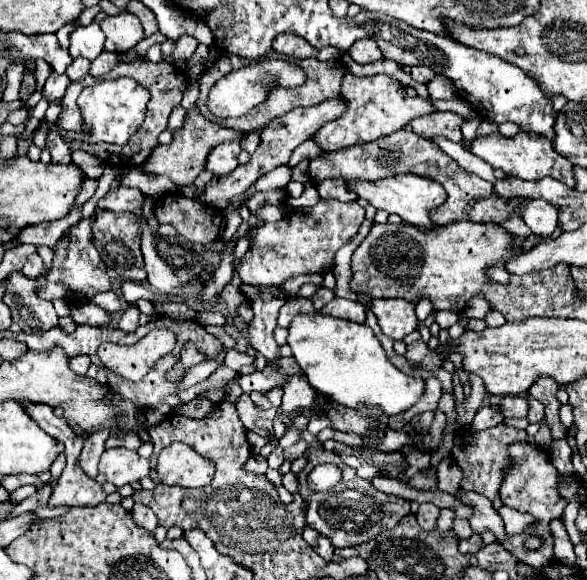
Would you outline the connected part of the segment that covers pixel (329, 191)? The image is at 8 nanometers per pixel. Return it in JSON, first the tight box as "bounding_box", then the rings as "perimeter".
{"bounding_box":[316,180,358,200],"perimeter":[[[324,180],[316,186],[320,198],[336,198],[336,200],[356,200],[358,196],[346,188],[344,180]]]}

